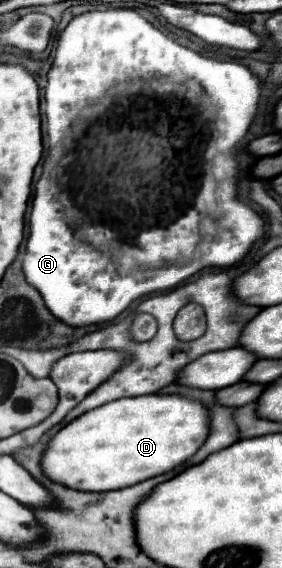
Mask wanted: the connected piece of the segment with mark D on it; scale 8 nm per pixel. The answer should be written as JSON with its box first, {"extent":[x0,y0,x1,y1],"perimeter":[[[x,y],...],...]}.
{"extent":[42,394,210,492],"perimeter":[[[152,394],[134,396],[128,400],[114,400],[66,424],[50,442],[42,456],[42,468],[52,480],[70,488],[86,492],[110,492],[134,486],[158,474],[170,472],[194,456],[210,434],[210,414],[206,406],[194,398],[180,394]]]}

